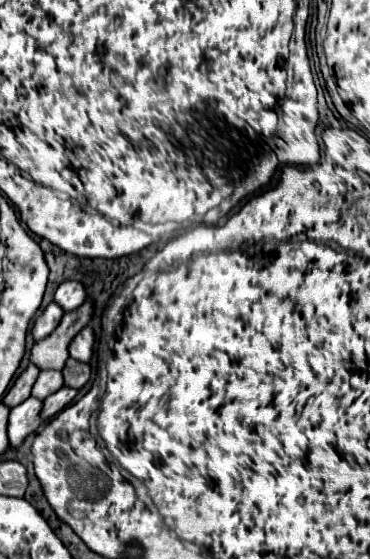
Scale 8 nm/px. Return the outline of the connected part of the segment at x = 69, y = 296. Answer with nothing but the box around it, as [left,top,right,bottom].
[54,282,86,312]

